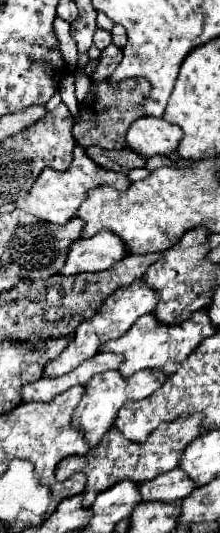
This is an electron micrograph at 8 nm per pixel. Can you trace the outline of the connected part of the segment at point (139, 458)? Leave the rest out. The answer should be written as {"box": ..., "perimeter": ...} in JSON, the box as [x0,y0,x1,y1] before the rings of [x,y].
{"box":[55,414,203,508],"perimeter":[[[193,414],[193,416],[179,418],[171,424],[161,424],[155,432],[151,432],[151,436],[147,436],[147,440],[143,444],[129,442],[121,436],[121,432],[111,428],[101,442],[95,448],[91,448],[85,456],[63,458],[57,466],[57,470],[55,470],[55,478],[59,482],[65,482],[77,472],[85,474],[87,484],[85,484],[85,490],[83,490],[83,508],[89,508],[95,502],[99,492],[115,486],[121,480],[131,480],[135,484],[141,484],[141,482],[147,482],[147,480],[163,474],[163,472],[169,472],[169,470],[177,468],[179,454],[183,452],[183,448],[191,440],[195,440],[197,436],[203,434],[203,428],[199,426],[199,422],[201,422],[201,416]]]}

